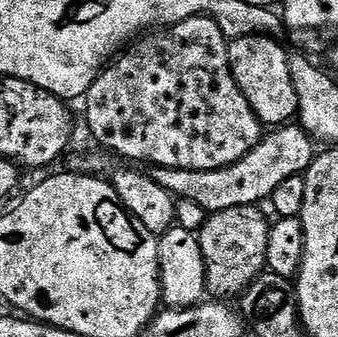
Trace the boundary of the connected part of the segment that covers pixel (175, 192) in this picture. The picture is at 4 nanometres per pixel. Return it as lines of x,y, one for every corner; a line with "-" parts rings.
288,122
268,131
263,139
259,141
259,144
253,146
253,150
249,150
249,154
245,154
245,158
241,158
224,168
218,168
217,170
181,170
180,168
152,167
149,175
153,178
153,182
157,182
157,186
165,186
165,190
169,190
169,194
174,196
176,201
197,202
197,206
201,206
201,210
210,214
221,210
233,210
237,206
259,206
262,205
262,200
263,203
270,201
273,190
277,190
278,184
285,182
285,178
303,176
316,155
316,141
298,123

